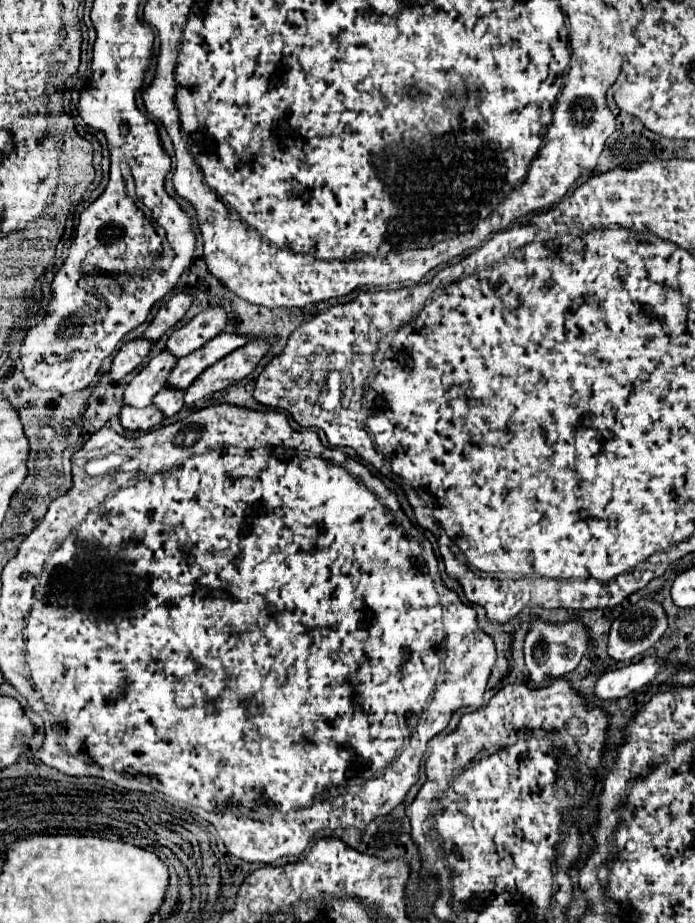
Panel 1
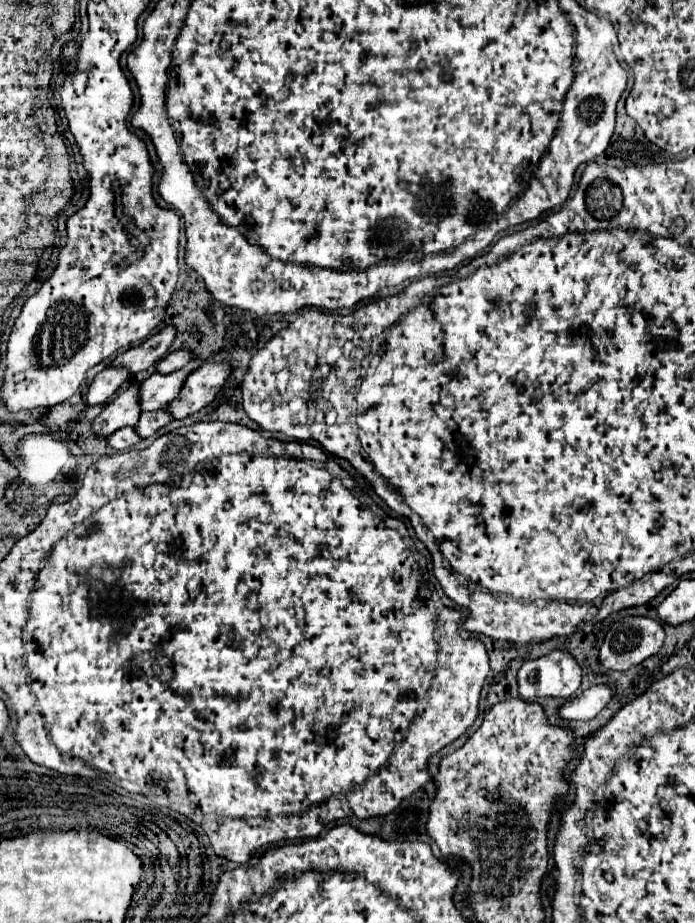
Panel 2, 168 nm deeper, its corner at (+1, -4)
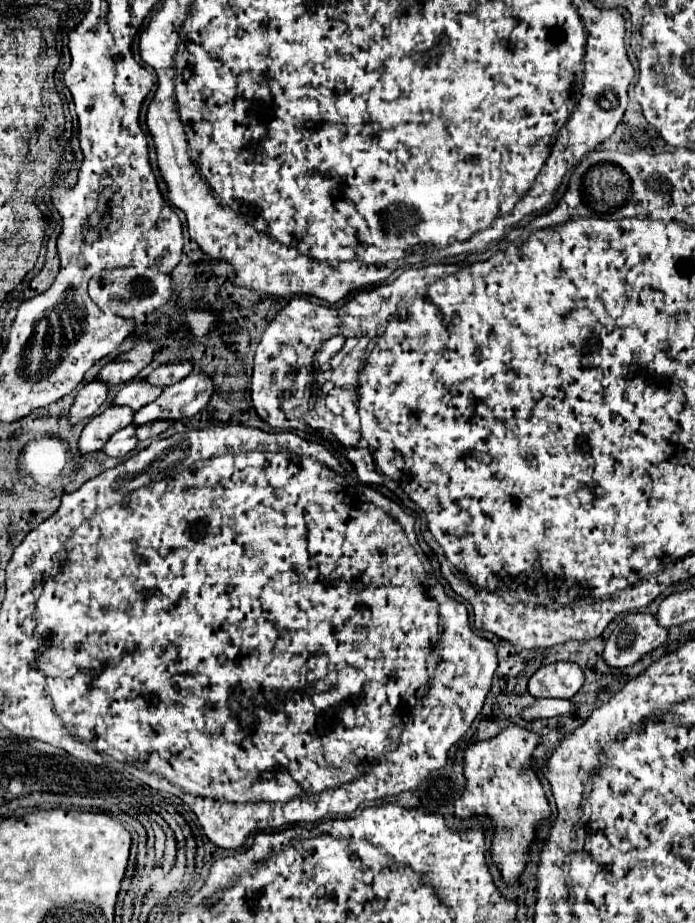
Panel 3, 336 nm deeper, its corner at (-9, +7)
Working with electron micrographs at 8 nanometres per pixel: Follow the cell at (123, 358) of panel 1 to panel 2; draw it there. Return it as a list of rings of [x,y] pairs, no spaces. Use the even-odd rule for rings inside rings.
[[[106,367],[104,371],[100,371],[94,381],[90,383],[86,395],[84,395],[84,401],[88,407],[94,407],[94,405],[102,405],[106,403],[106,399],[110,399],[116,389],[128,379],[128,373],[124,367],[120,369],[112,369],[112,367]]]

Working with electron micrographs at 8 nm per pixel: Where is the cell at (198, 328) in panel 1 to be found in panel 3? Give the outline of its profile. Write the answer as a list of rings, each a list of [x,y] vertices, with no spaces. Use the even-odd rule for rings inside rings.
[[[190,360],[168,362],[168,364],[158,366],[158,368],[148,376],[148,382],[164,388],[164,386],[170,386],[170,384],[182,380],[186,374],[190,374],[190,370],[192,370],[192,362],[190,362]]]

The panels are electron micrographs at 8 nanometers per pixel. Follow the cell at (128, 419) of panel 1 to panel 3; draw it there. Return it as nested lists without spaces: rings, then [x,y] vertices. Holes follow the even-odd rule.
[[[130,424],[126,428],[122,428],[118,434],[114,434],[106,446],[104,452],[108,456],[126,456],[128,452],[132,452],[138,446],[138,438],[136,438],[136,426]]]

